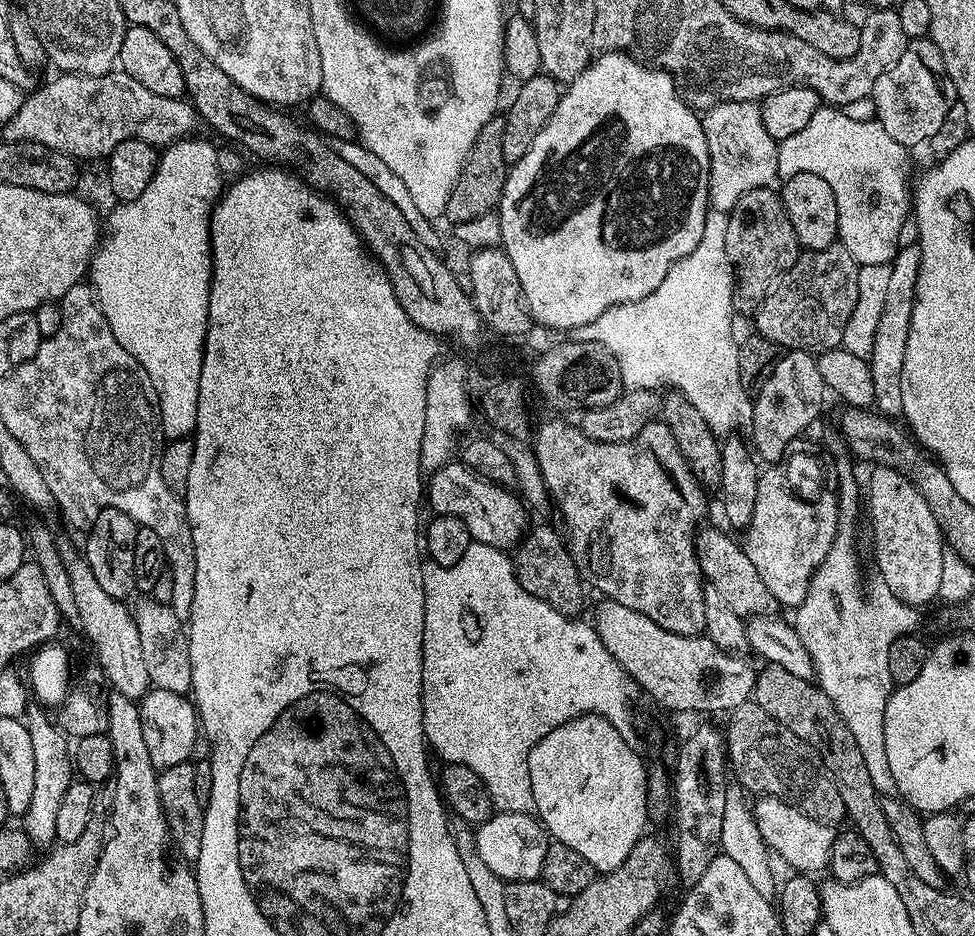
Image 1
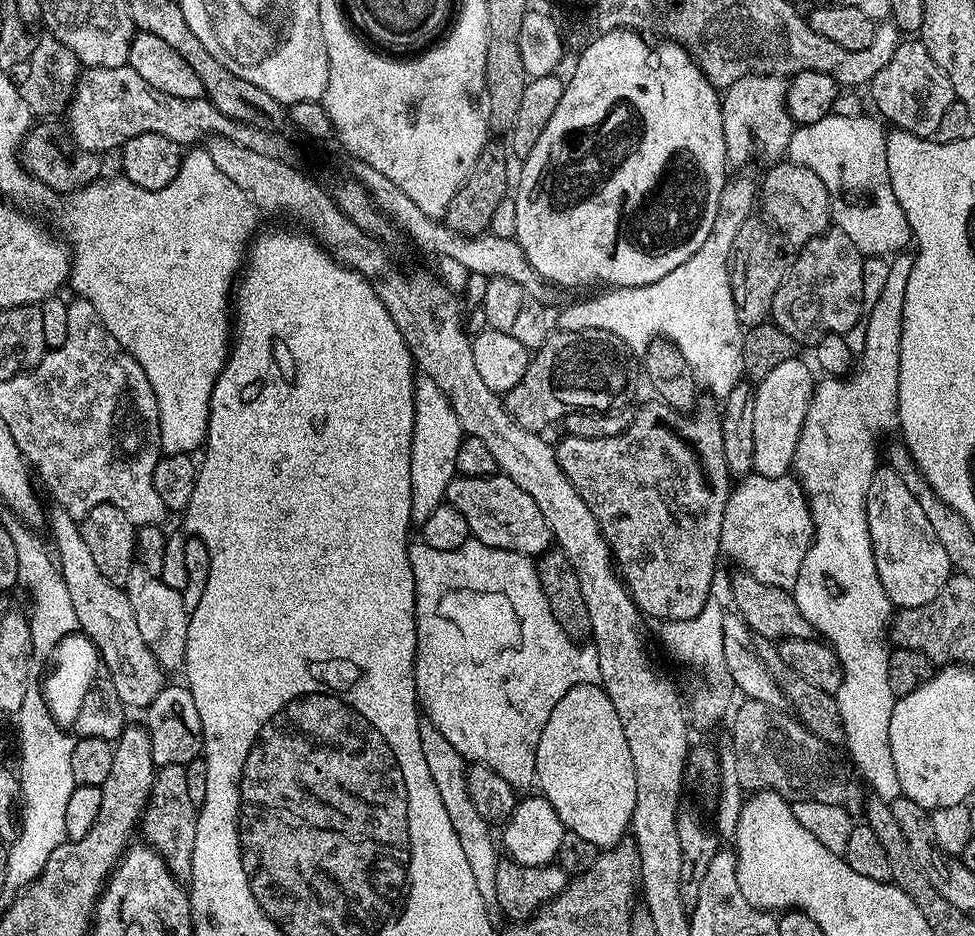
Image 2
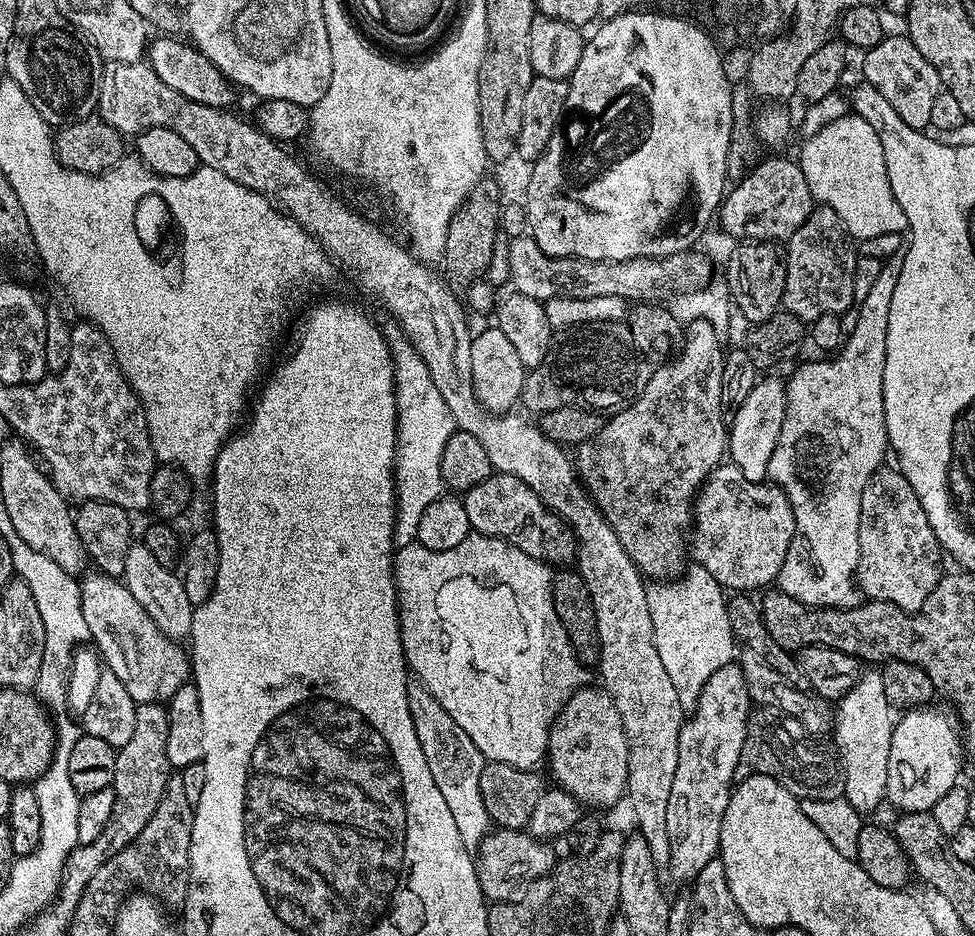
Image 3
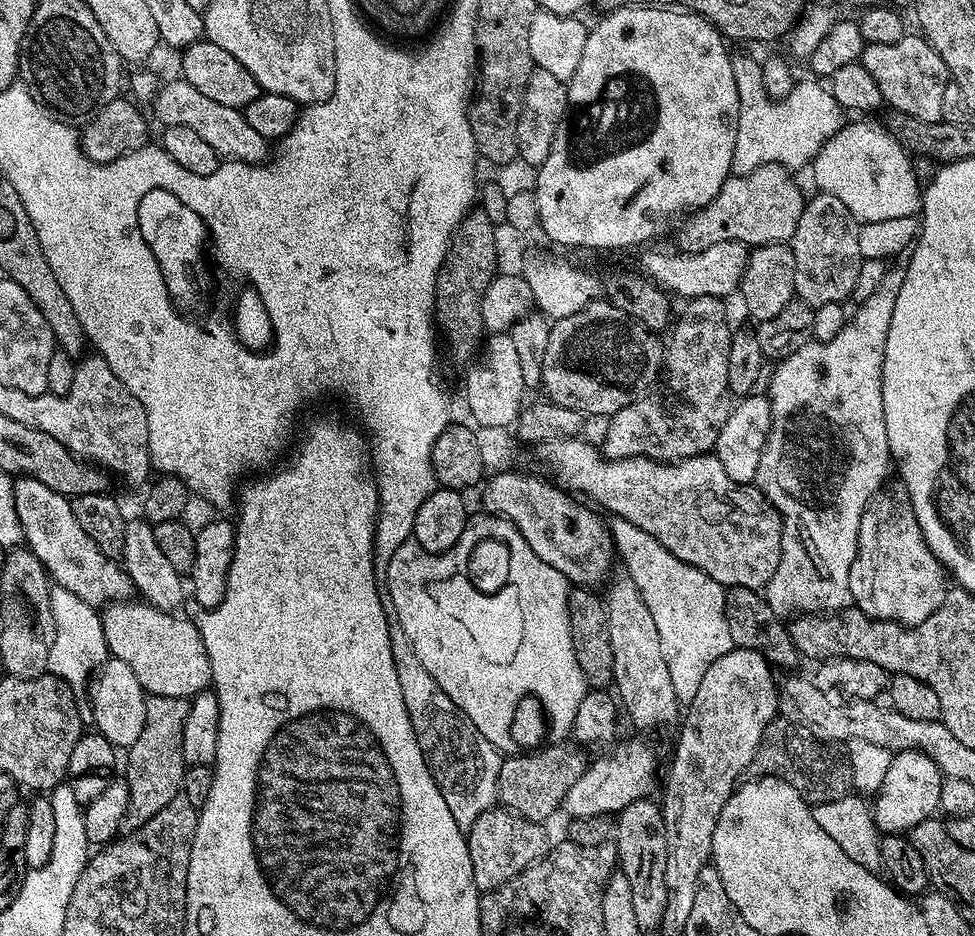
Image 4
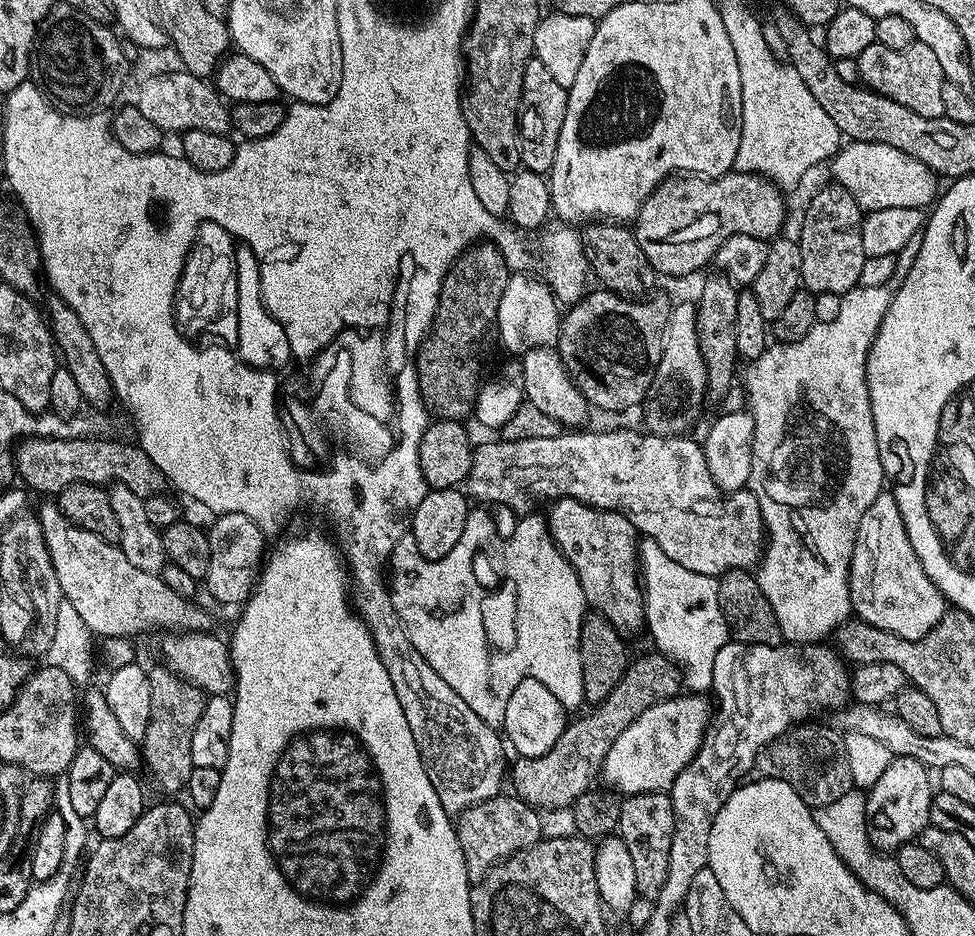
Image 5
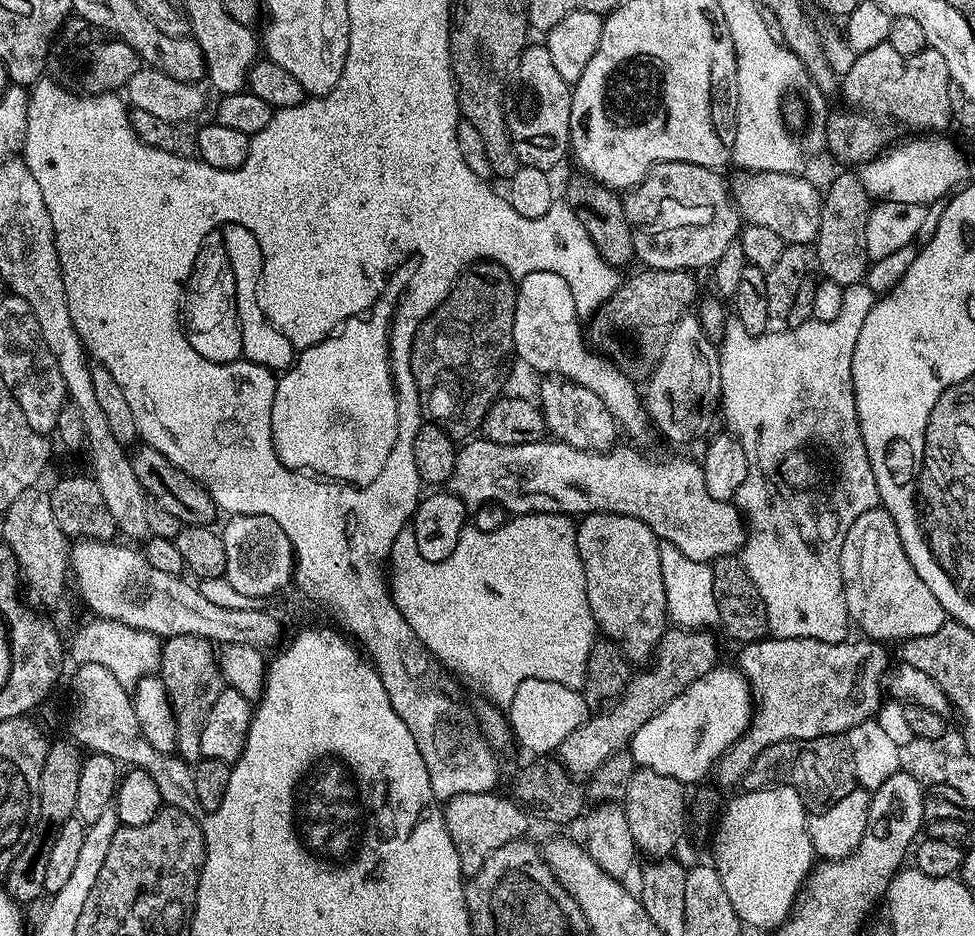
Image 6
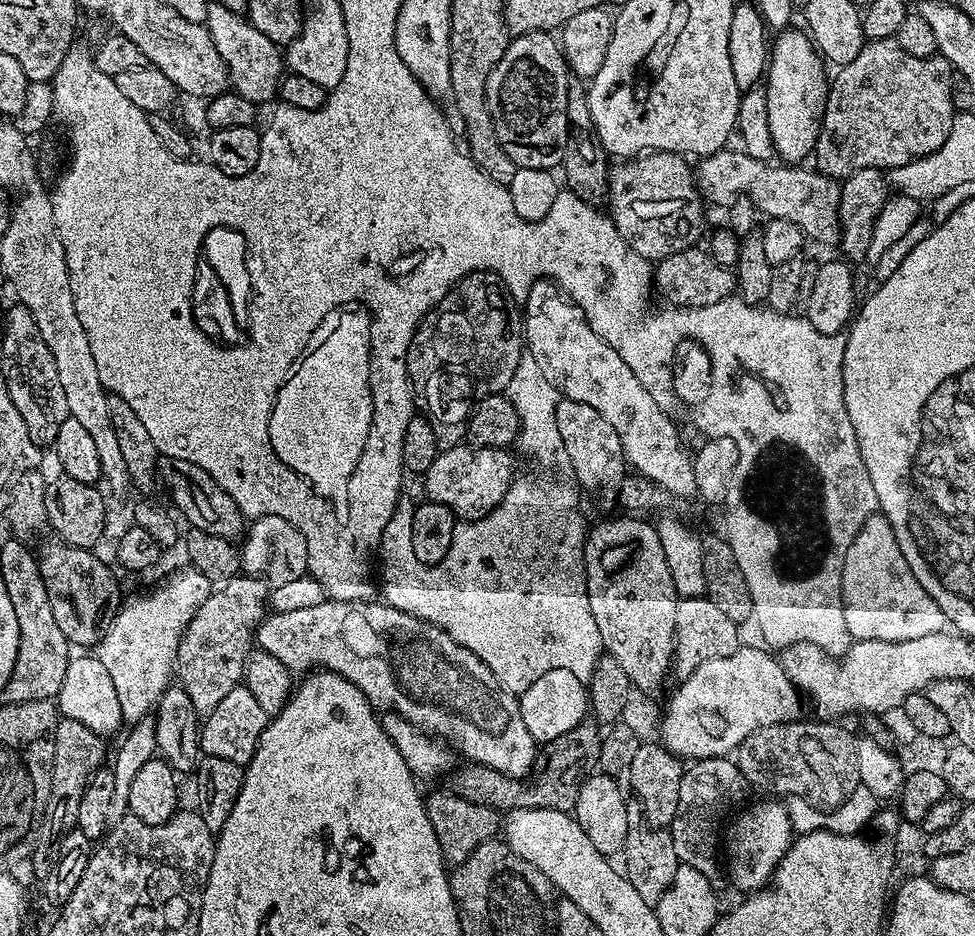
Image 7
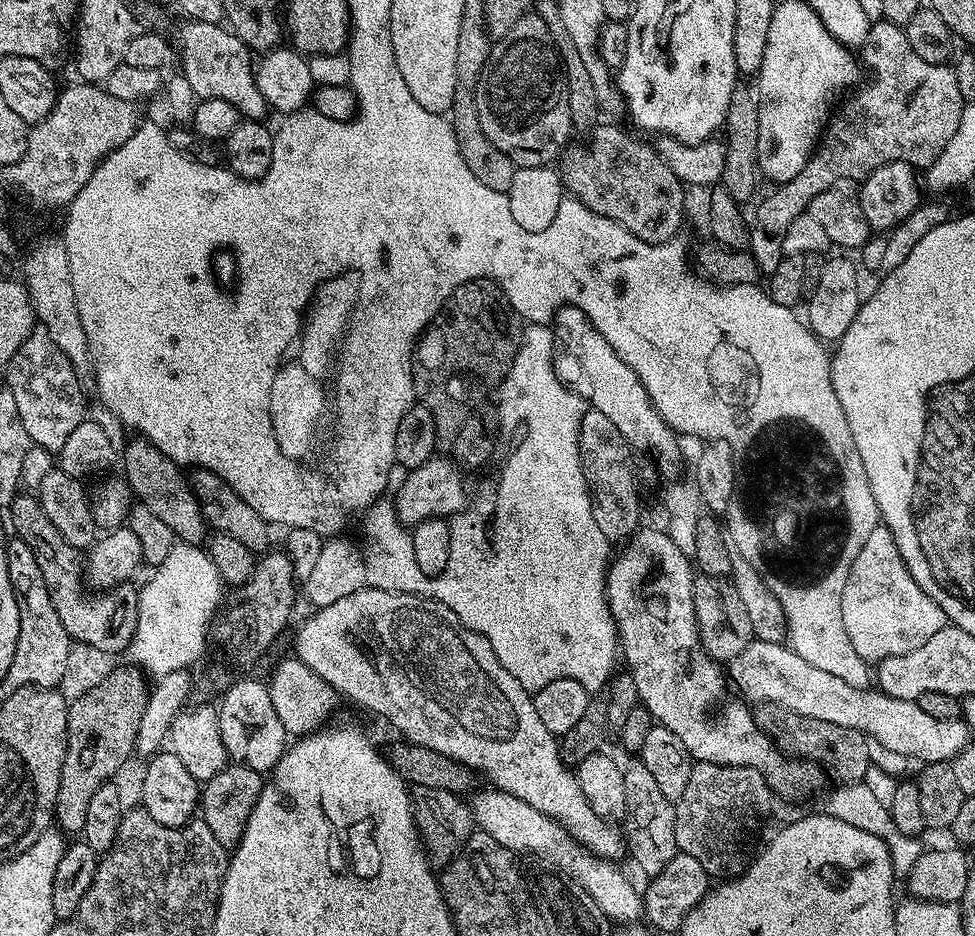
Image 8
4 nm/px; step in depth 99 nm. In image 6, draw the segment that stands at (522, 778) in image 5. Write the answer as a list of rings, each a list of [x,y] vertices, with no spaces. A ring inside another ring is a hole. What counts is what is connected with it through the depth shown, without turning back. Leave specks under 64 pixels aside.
[[[669,627],[654,653],[656,664],[649,663],[644,666],[649,668],[642,669],[637,676],[635,673],[618,699],[589,715],[588,721],[578,726],[578,730],[574,730],[574,734],[570,734],[570,738],[560,744],[558,760],[569,776],[590,777],[602,762],[619,753],[631,741],[632,735],[651,716],[658,714],[658,710],[662,710],[662,706],[678,698],[678,694],[682,694],[686,686],[698,682],[698,678],[705,676],[711,668],[717,667],[716,640],[712,634],[708,630]]]

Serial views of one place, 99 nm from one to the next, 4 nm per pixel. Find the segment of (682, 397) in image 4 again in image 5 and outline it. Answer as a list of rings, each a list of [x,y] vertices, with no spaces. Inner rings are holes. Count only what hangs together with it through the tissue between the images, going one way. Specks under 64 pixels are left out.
[[[723,274],[709,275],[701,287],[696,301],[697,336],[702,358],[708,371],[707,395],[720,400],[732,388],[732,375],[736,372],[738,357],[734,342],[734,322],[738,311],[738,288]]]

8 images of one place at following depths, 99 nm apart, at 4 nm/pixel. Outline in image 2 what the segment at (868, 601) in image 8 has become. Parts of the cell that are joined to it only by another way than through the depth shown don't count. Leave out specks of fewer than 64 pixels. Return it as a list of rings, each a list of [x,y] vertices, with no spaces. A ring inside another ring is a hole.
[[[877,467],[866,494],[866,522],[874,550],[874,566],[892,605],[902,609],[930,602],[953,575],[950,554],[938,542],[938,534],[934,534],[934,526],[930,526],[922,506],[918,506],[918,498],[906,490],[906,482],[898,478],[894,469]]]

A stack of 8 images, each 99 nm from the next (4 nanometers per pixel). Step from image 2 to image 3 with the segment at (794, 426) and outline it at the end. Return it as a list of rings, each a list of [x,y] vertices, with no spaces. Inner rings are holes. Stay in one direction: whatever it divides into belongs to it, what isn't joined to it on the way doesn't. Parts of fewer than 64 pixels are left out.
[[[757,379],[754,390],[750,390],[746,402],[734,413],[736,425],[731,425],[728,433],[727,455],[738,470],[742,470],[742,478],[750,478],[750,482],[763,484],[768,480],[770,458],[778,446],[778,438],[782,434],[782,422],[786,418],[786,402],[788,389],[785,381]]]

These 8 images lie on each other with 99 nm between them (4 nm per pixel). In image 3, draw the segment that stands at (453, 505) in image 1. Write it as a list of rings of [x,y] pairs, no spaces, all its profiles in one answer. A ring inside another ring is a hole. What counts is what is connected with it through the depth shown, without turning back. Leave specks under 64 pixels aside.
[[[505,472],[493,474],[486,482],[478,482],[478,486],[463,493],[462,499],[472,531],[502,538],[522,550],[522,554],[530,554],[530,558],[543,560],[549,566],[568,566],[575,561],[576,538],[571,528],[541,502],[526,482]]]

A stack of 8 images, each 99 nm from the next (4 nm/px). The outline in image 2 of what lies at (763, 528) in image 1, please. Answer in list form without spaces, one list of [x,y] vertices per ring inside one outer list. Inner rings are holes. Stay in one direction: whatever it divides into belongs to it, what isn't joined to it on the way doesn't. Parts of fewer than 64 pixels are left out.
[[[749,474],[737,484],[728,494],[720,551],[737,564],[737,569],[749,572],[758,582],[790,590],[798,578],[802,558],[814,543],[812,515],[800,482],[791,475],[766,478]]]

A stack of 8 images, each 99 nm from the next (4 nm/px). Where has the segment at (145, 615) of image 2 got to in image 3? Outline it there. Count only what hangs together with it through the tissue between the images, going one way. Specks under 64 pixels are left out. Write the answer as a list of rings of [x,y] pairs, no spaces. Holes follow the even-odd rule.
[[[134,542],[126,554],[126,570],[122,577],[122,583],[128,587],[130,594],[142,605],[142,610],[150,614],[154,620],[154,626],[162,630],[172,640],[184,642],[192,635],[192,614],[194,606],[190,598],[186,598],[183,579],[179,575],[175,576],[172,568],[162,566],[162,562],[154,559],[154,554],[146,550],[142,542]]]

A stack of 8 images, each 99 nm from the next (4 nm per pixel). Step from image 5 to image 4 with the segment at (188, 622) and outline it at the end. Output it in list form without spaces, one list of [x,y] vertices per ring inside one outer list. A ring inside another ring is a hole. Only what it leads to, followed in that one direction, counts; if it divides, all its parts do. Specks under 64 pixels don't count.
[[[21,476],[14,484],[14,507],[18,510],[18,522],[22,522],[24,544],[42,562],[44,571],[57,588],[78,594],[82,602],[93,606],[107,606],[113,602],[124,602],[133,595],[132,580],[113,557],[102,554],[94,546],[94,538],[78,526],[74,518],[71,499],[55,493],[34,478]]]

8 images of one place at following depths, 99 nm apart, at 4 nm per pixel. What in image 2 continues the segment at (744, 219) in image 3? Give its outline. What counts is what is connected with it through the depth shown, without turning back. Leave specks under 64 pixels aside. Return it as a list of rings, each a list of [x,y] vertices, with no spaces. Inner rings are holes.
[[[776,162],[758,184],[758,204],[764,207],[763,215],[773,228],[785,237],[787,243],[799,246],[827,232],[833,223],[832,197],[829,196],[822,178],[806,166],[791,162]]]

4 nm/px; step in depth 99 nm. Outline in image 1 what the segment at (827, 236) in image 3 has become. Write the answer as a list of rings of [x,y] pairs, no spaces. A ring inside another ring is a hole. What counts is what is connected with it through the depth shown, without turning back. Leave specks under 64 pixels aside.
[[[839,242],[826,250],[804,250],[790,271],[782,273],[766,298],[756,307],[755,331],[780,350],[799,350],[819,354],[845,343],[850,314],[858,302],[860,265]]]

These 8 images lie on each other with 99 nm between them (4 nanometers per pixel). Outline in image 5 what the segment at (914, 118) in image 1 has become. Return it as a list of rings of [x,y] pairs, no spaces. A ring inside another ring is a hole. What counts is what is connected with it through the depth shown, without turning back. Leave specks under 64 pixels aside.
[[[915,42],[904,50],[890,50],[878,43],[866,46],[858,58],[860,80],[872,91],[886,98],[894,98],[894,102],[902,102],[914,114],[922,114],[922,118],[938,118],[944,114],[942,106],[942,86],[946,83],[942,74],[942,65],[930,46]]]

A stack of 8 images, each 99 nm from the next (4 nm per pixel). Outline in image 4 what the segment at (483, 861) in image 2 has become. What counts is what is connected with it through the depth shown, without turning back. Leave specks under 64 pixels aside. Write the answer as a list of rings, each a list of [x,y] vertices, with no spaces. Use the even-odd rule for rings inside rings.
[[[389,627],[388,634],[394,670],[398,672],[398,682],[402,685],[402,702],[406,702],[408,722],[414,726],[416,747],[423,748],[425,759],[430,760],[428,771],[432,775],[432,783],[440,796],[446,798],[446,806],[450,806],[454,822],[458,822],[461,830],[467,830],[487,808],[497,803],[496,787],[502,753],[478,734],[458,706],[446,698],[442,686],[426,674],[422,662],[418,662],[418,654],[414,654],[414,646],[410,646],[400,627]]]

